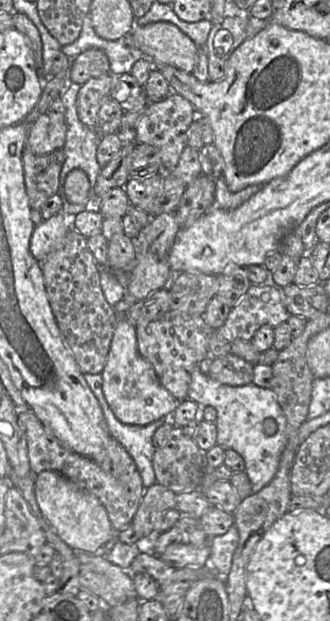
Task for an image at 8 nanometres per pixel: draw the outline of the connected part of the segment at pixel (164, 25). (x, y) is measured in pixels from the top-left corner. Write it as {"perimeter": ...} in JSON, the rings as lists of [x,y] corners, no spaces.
{"perimeter":[[[154,22],[145,26],[135,25],[128,37],[128,44],[147,58],[153,65],[170,65],[187,73],[195,68],[199,47],[177,26],[168,22]]]}

